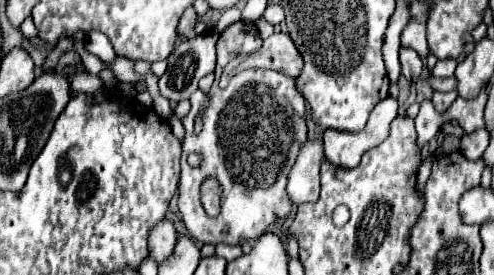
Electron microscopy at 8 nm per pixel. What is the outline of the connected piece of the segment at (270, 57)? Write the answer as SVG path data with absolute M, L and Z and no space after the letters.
M272 33L268 39L264 39L264 45L258 51L248 55L238 65L238 71L260 67L260 69L274 69L290 77L298 77L302 65L304 65L302 55L298 53L292 37L288 33Z

